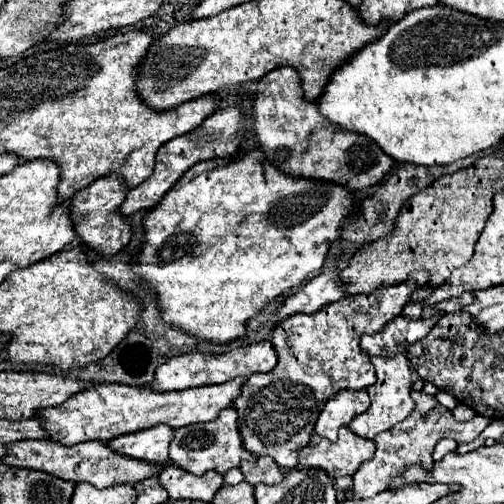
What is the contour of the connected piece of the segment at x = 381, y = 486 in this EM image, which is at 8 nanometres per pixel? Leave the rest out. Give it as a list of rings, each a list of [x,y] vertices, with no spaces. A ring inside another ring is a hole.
[[[412,391],[412,399],[414,399],[414,403],[416,403],[412,415],[410,415],[406,421],[394,425],[390,431],[378,433],[376,439],[374,439],[374,443],[376,443],[374,459],[362,463],[360,469],[354,473],[354,485],[352,485],[352,487],[354,487],[354,493],[356,493],[358,499],[360,499],[360,497],[362,497],[362,499],[374,497],[376,493],[384,491],[384,489],[390,485],[390,481],[392,481],[394,477],[398,477],[398,475],[404,473],[404,469],[406,469],[408,465],[414,465],[414,463],[422,463],[424,467],[426,467],[426,463],[432,465],[432,463],[434,463],[434,459],[432,459],[432,449],[434,449],[434,445],[436,445],[440,439],[444,439],[444,437],[458,437],[458,431],[468,429],[468,427],[474,429],[474,439],[476,439],[476,437],[484,431],[484,427],[490,423],[488,419],[484,419],[484,417],[480,417],[480,415],[476,415],[476,421],[458,423],[458,421],[452,417],[452,413],[436,401],[436,397],[432,397],[432,395],[424,393],[424,391]]]

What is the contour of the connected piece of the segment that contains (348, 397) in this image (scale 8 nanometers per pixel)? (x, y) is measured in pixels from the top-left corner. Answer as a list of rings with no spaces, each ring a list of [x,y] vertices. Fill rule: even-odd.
[[[340,391],[334,395],[316,421],[316,433],[328,441],[336,441],[338,429],[348,425],[356,415],[370,407],[368,393],[362,391]]]

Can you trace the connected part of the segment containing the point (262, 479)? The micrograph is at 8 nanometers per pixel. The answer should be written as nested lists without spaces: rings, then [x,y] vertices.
[[[270,457],[244,461],[240,465],[240,471],[244,475],[244,481],[248,481],[250,485],[258,485],[258,483],[274,485],[274,483],[282,483],[284,479],[284,473],[280,471],[278,465],[274,465],[274,461],[270,461]]]

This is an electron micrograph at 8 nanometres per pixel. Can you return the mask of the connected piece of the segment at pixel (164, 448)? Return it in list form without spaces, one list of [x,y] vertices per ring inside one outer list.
[[[156,425],[138,433],[130,433],[126,437],[116,437],[114,441],[108,441],[108,445],[110,449],[114,449],[114,453],[120,453],[124,457],[154,465],[166,465],[170,461],[168,445],[174,437],[172,431],[174,429],[168,425]]]

